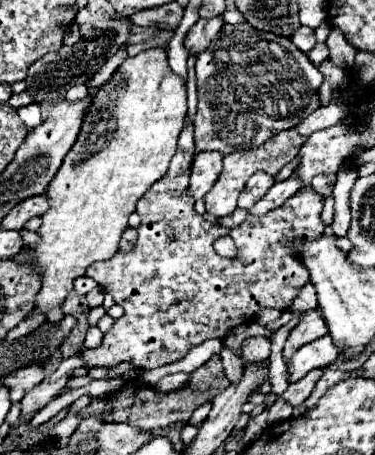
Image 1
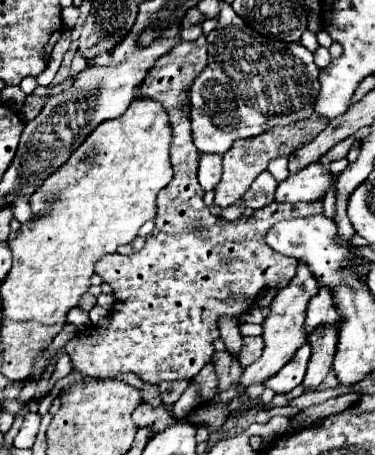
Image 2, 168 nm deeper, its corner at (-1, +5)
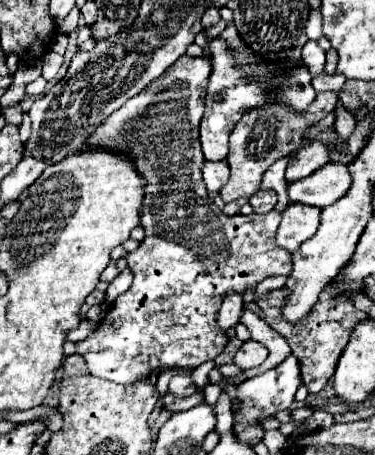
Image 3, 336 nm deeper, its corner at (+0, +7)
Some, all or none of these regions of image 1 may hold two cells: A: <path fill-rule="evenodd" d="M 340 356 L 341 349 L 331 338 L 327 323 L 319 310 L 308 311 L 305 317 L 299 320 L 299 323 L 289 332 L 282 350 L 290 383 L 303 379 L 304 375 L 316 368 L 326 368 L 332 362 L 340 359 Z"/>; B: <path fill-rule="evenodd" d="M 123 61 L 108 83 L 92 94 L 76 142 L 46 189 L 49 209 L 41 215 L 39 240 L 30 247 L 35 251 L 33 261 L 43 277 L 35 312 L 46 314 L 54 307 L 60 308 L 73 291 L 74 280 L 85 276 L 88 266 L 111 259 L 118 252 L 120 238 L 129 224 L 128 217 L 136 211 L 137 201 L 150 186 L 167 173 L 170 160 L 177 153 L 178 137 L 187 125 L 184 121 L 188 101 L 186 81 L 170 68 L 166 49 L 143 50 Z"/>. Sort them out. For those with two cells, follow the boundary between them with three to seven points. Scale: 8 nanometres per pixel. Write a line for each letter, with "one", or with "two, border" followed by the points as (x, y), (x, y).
A: two, border (328, 332), (319, 338), (306, 342), (286, 364)
B: one

